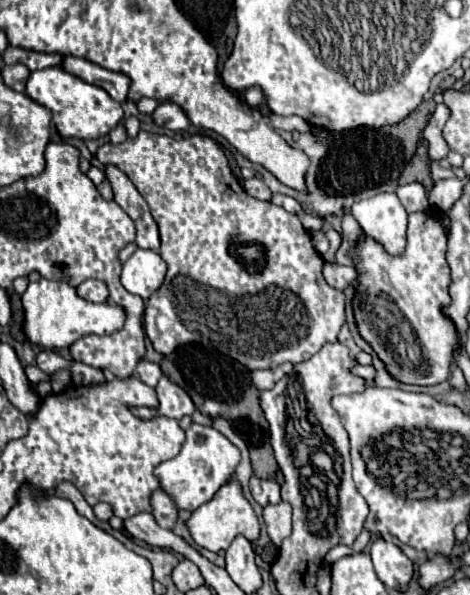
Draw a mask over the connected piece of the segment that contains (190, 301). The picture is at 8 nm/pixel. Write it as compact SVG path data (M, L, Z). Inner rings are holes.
M141 130L137 138L127 138L117 146L103 144L95 156L101 164L113 164L129 176L147 200L159 226L159 256L169 264L169 270L165 282L151 294L145 306L145 334L159 354L169 356L177 346L197 342L221 350L249 370L257 370L275 368L283 362L297 364L309 360L327 342L337 342L337 334L345 324L345 296L325 282L321 274L323 258L311 244L309 232L297 214L245 194L233 176L225 152L215 140L203 134L175 140L165 134ZM247 242L263 244L267 250L263 274L257 274L257 278L249 278L249 266L235 262L231 254L237 244Z

